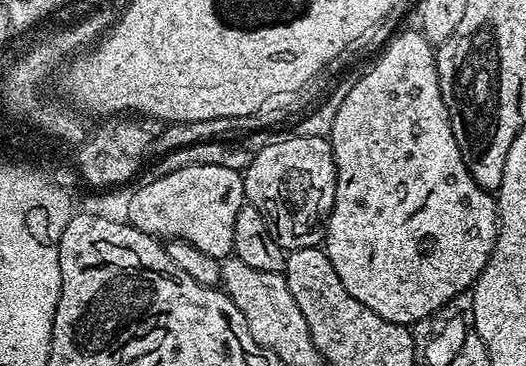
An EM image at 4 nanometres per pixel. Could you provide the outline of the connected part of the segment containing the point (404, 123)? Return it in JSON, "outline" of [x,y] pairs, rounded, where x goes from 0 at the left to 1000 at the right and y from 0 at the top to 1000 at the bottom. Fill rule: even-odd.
{"outline":[[[802,87],[766,90],[751,101],[728,134],[728,148],[713,167],[713,180],[652,254],[648,292],[641,292],[641,314],[633,325],[627,388],[637,437],[641,511],[633,577],[622,601],[618,689],[633,719],[633,740],[641,740],[641,762],[656,773],[656,795],[679,817],[679,828],[694,828],[702,850],[724,861],[724,872],[740,872],[740,883],[785,891],[791,877],[808,872],[831,850],[842,831],[854,828],[873,801],[886,801],[911,765],[914,740],[926,727],[930,697],[941,672],[949,639],[949,566],[943,541],[928,519],[905,500],[892,478],[880,443],[876,413],[869,402],[869,380],[861,369],[861,347],[854,336],[854,303],[846,292],[846,270],[838,260],[835,208],[827,180],[829,137],[806,107]]]}

